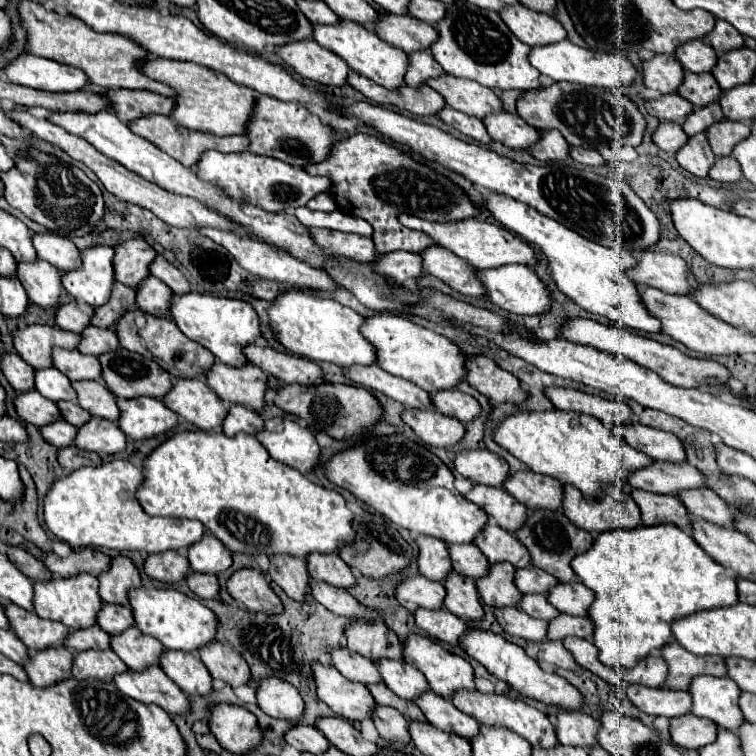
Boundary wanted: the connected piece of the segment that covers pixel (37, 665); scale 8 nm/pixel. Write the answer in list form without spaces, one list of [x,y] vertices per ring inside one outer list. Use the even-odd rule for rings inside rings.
[[[63,646],[45,652],[31,652],[29,664],[25,664],[23,668],[33,686],[47,688],[71,676],[73,654]]]

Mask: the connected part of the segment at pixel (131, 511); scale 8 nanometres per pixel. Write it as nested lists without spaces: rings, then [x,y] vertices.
[[[113,460],[109,464],[97,468],[79,468],[73,474],[67,474],[63,480],[55,480],[53,488],[47,492],[45,498],[45,522],[47,528],[71,548],[111,548],[117,552],[143,552],[143,554],[159,554],[167,550],[187,550],[191,544],[197,544],[203,534],[205,526],[201,522],[191,520],[173,520],[161,516],[149,516],[143,512],[141,504],[137,502],[137,488],[141,488],[145,476],[141,468],[133,466],[129,460]]]

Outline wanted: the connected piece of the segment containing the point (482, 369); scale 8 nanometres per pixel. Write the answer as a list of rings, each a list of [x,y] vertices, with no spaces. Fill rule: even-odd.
[[[471,356],[467,360],[467,382],[491,402],[523,406],[527,400],[527,392],[519,380],[485,356]]]

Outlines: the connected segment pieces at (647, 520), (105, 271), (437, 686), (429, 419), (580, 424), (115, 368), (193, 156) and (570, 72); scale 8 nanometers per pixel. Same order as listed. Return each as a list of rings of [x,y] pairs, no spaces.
[[[633,490],[633,500],[641,508],[643,526],[657,526],[657,524],[675,524],[681,530],[691,526],[689,512],[685,504],[677,496],[657,496],[645,490]]]
[[[93,246],[83,250],[81,256],[83,268],[63,274],[63,286],[75,300],[99,308],[109,302],[113,292],[115,250],[109,246]]]
[[[409,636],[403,652],[407,652],[407,664],[425,674],[433,692],[443,698],[453,698],[459,690],[475,690],[473,668],[461,656],[445,650],[437,642],[425,636]]]
[[[411,410],[403,412],[403,420],[413,428],[413,432],[429,446],[449,448],[463,440],[465,426],[437,410]]]
[[[519,410],[495,430],[495,442],[509,450],[523,464],[527,464],[533,472],[551,476],[561,484],[575,486],[585,494],[587,500],[597,500],[603,486],[621,486],[623,480],[627,480],[635,470],[653,464],[649,456],[629,446],[597,418],[577,412]]]
[[[125,348],[101,354],[99,360],[103,366],[103,380],[117,398],[161,398],[173,388],[169,372],[157,362],[145,360]]]
[[[141,116],[133,122],[129,122],[129,130],[145,140],[149,140],[151,144],[155,144],[159,150],[167,152],[171,158],[175,158],[177,162],[181,162],[183,166],[193,168],[201,156],[201,152],[205,150],[217,150],[217,152],[243,152],[245,150],[245,138],[243,136],[213,136],[213,134],[205,134],[205,132],[195,132],[195,130],[187,130],[177,126],[173,120],[169,120],[167,116]]]
[[[569,40],[561,44],[549,44],[541,48],[533,48],[529,54],[531,66],[535,66],[543,76],[549,76],[557,82],[575,82],[583,86],[595,88],[617,88],[617,86],[631,86],[639,76],[637,68],[621,53],[593,52],[589,48],[581,48],[571,44]]]

